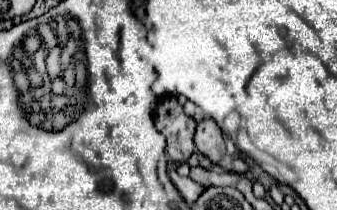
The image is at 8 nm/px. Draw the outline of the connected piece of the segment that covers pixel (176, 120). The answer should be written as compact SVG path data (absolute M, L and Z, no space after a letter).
M169 97L169 101L173 103L171 109L155 109L155 127L167 139L167 155L177 163L185 163L195 149L193 131L197 123L193 117L185 115L175 97Z

